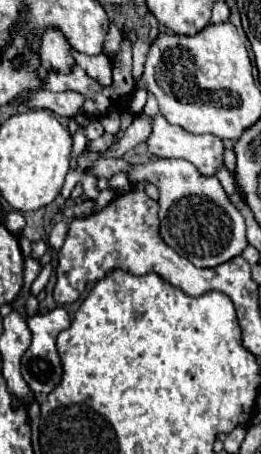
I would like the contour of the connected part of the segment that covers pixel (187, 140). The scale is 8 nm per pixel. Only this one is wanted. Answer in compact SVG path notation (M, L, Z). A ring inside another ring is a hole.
M154 115L152 123L150 123L152 131L146 139L148 151L156 157L174 157L174 159L186 159L190 163L194 163L198 169L202 169L202 173L216 173L216 169L222 165L222 151L224 145L218 137L214 135L194 135L188 133L186 129L178 127L178 125L170 125L162 115Z

